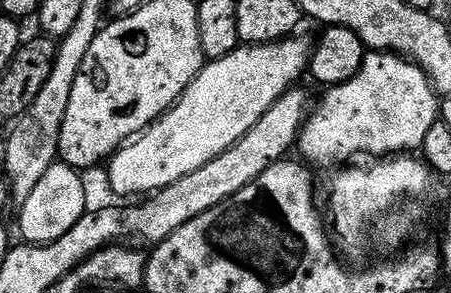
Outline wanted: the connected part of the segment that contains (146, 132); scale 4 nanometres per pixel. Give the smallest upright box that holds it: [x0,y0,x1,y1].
[106,33,313,195]

